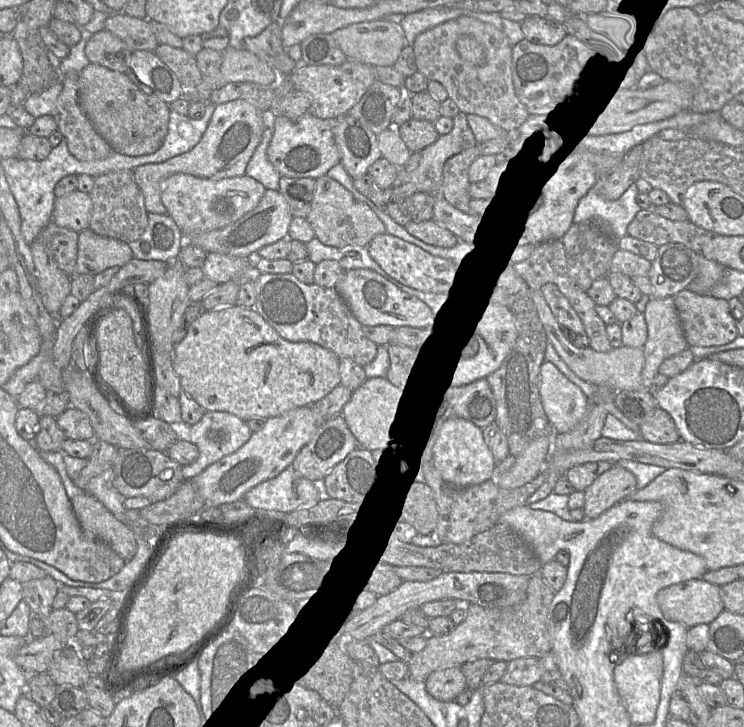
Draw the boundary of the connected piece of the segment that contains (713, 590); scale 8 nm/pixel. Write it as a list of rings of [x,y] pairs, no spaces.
[[[703,578],[661,589],[656,596],[662,614],[687,628],[710,624],[724,610],[720,587]]]

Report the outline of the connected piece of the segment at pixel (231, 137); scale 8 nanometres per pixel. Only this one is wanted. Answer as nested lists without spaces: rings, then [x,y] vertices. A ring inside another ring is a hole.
[[[236,99],[216,105],[200,142],[190,151],[162,163],[146,164],[133,170],[135,181],[140,188],[148,213],[167,214],[161,200],[160,183],[166,177],[185,173],[214,180],[242,176],[263,133],[263,113],[251,103]]]

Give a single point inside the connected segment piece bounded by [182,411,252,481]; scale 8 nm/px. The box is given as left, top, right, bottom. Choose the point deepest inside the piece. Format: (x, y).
(218, 434)

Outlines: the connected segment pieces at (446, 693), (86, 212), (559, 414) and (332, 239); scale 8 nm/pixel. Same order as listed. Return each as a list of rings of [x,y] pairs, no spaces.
[[[451,667],[432,672],[425,681],[427,692],[439,701],[455,701],[467,688],[461,667]]]
[[[77,189],[62,197],[56,197],[52,222],[59,227],[79,233],[89,229],[91,212],[90,195]]]
[[[550,361],[542,363],[540,379],[542,406],[554,432],[570,431],[588,412],[590,399]]]
[[[327,175],[316,179],[311,208],[306,219],[320,242],[336,248],[368,247],[376,235],[386,233],[384,223],[366,203],[356,200],[348,189]]]

